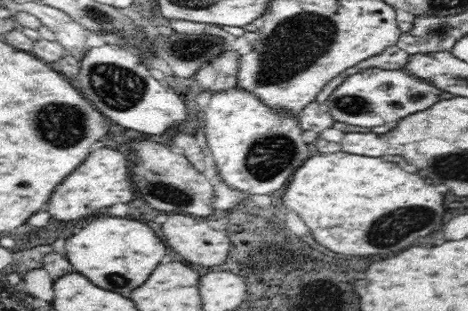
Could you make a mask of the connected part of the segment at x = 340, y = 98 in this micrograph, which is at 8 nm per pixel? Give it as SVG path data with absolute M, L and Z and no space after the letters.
M377 67L365 69L363 73L349 75L325 101L325 109L339 123L359 125L359 127L379 127L379 125L397 125L403 117L429 109L441 99L441 89L421 81L405 71L383 71Z

